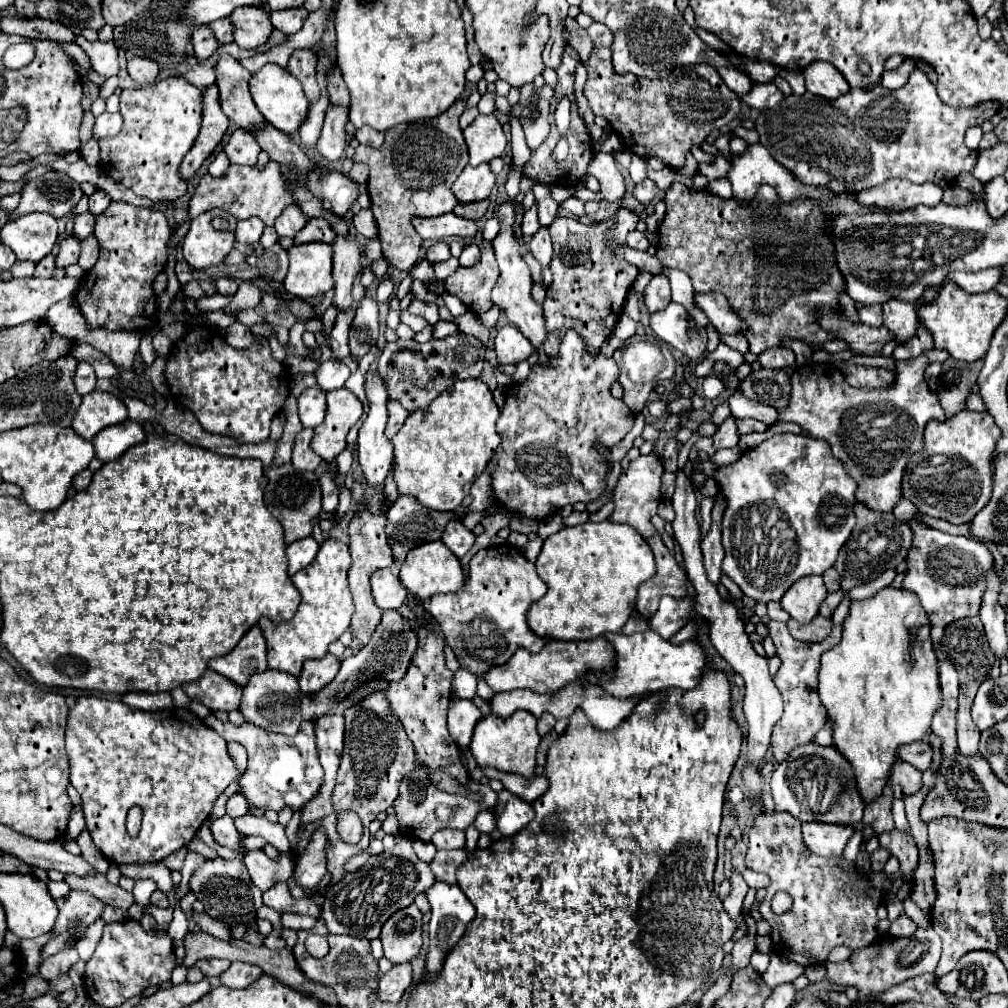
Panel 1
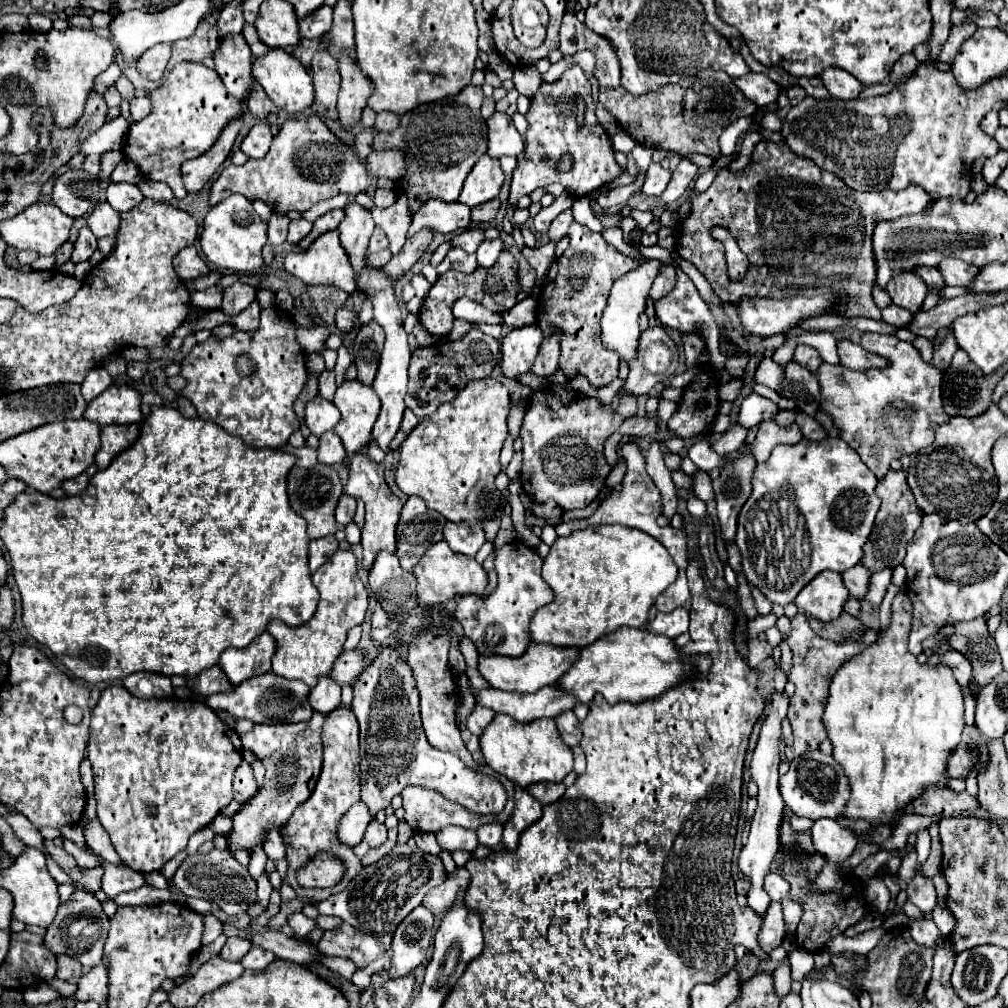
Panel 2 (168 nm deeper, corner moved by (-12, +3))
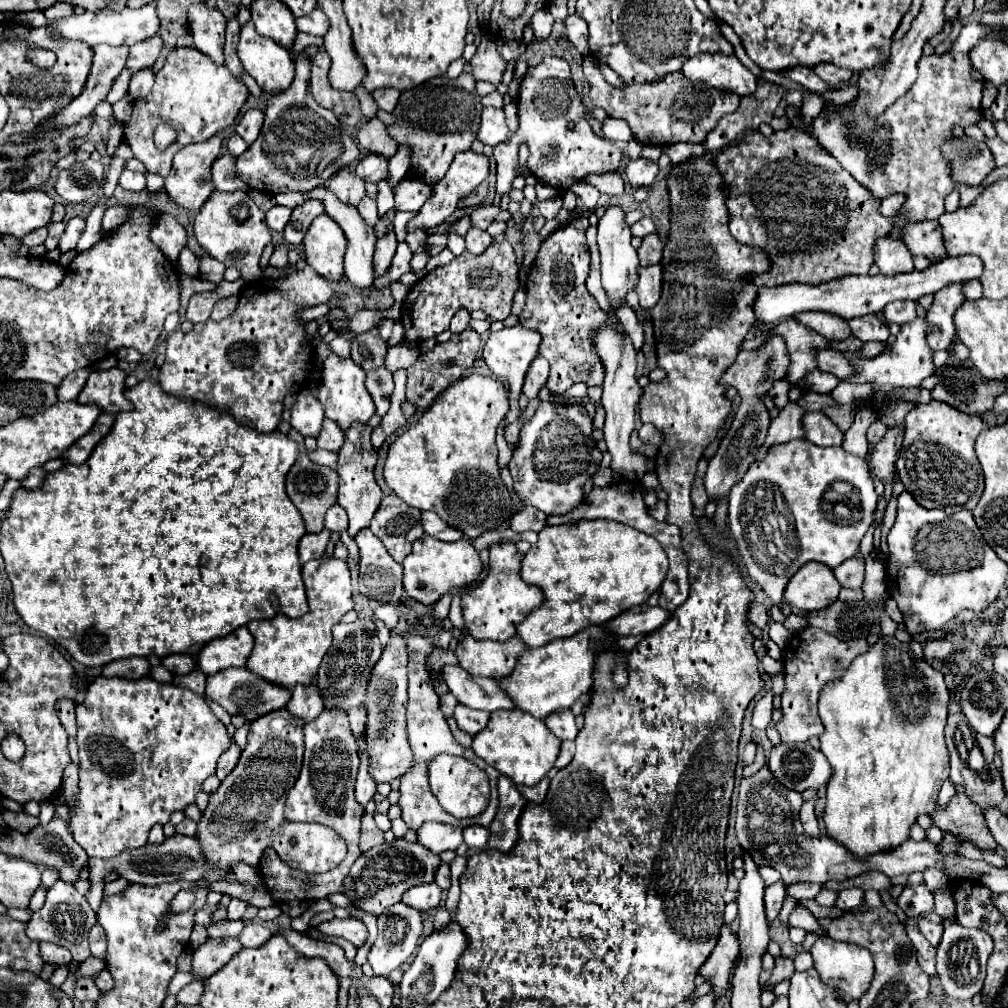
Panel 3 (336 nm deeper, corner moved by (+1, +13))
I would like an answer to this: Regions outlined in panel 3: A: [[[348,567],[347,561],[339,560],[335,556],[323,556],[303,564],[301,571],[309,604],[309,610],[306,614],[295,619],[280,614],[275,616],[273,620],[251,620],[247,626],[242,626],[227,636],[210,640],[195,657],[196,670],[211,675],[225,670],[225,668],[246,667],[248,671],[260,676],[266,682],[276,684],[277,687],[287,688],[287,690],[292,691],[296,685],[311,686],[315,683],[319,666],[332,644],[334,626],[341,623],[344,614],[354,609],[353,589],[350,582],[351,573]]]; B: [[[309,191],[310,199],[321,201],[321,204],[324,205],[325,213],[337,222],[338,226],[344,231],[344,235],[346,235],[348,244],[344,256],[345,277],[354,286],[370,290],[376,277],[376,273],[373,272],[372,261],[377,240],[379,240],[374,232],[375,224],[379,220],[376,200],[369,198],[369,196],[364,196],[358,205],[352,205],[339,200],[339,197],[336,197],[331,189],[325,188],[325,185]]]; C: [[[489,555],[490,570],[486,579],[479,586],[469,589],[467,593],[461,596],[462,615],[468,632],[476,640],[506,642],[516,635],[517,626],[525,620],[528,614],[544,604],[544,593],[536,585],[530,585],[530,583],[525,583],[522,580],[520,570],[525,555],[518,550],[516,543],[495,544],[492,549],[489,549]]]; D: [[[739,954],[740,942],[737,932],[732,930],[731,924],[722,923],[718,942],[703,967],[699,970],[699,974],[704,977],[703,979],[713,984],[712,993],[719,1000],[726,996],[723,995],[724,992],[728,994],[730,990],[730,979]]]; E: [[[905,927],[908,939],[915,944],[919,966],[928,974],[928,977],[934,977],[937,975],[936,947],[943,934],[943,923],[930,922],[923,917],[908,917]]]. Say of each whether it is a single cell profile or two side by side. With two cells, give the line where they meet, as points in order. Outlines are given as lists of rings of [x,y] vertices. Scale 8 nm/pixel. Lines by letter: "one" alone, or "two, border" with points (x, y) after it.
A: two, border (247, 626), (247, 630), (253, 638), (253, 645), (245, 660), (245, 666)
B: two, border (357, 205), (358, 213), (368, 223), (374, 225)
C: one
D: one
E: two, border (917, 918), (919, 931), (935, 947)

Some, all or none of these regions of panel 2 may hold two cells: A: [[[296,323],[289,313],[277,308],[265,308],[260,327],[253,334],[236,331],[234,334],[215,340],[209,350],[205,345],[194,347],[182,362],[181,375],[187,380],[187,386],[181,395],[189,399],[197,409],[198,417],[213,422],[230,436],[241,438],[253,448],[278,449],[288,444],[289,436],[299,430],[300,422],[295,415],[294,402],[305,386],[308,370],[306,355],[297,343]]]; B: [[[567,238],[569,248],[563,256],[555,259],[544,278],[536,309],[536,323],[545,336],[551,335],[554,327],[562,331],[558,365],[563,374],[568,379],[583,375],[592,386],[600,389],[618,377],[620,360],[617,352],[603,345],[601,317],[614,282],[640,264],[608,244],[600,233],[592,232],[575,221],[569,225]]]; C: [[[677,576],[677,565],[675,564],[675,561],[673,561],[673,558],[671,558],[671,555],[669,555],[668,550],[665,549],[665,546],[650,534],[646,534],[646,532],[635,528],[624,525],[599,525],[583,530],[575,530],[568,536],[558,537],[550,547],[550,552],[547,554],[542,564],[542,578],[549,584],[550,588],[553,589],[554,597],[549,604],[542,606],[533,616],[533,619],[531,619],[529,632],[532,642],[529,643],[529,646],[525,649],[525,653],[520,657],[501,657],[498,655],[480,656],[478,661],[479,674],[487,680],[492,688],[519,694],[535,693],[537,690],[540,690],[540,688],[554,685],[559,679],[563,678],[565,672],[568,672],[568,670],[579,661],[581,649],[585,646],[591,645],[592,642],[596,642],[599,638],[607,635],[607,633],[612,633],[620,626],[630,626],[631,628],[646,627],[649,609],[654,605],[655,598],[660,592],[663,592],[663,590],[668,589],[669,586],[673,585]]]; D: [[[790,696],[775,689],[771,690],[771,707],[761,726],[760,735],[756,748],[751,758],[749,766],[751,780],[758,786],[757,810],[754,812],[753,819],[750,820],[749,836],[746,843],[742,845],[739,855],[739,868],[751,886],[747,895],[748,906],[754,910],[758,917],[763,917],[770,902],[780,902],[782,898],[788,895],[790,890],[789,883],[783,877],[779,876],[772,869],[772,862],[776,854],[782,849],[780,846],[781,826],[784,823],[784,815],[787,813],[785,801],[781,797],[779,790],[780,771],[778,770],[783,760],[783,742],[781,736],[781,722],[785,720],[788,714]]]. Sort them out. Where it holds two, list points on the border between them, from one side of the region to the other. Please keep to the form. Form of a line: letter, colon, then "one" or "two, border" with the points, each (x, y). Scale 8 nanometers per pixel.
A: one
B: one
C: two, border (532, 642), (546, 642), (554, 645), (578, 646), (581, 648)
D: two, border (773, 870), (764, 876), (762, 884), (762, 888), (771, 901)

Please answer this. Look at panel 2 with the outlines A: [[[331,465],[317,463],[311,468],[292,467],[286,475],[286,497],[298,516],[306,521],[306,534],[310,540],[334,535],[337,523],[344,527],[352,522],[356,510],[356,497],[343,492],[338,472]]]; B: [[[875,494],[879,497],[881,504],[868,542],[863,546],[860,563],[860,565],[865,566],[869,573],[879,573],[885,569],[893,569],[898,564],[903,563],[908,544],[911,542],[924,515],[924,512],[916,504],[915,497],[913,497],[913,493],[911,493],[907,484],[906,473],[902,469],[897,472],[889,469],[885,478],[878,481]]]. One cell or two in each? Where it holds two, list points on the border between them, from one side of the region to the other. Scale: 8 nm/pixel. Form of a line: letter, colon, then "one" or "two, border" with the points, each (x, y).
A: two, border (343, 492), (338, 497), (333, 510), (333, 517), (338, 522)
B: one

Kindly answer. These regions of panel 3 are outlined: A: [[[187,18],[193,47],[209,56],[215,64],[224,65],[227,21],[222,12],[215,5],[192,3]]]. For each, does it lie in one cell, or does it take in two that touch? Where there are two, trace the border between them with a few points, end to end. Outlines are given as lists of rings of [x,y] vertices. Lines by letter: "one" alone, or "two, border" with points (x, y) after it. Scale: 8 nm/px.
A: one

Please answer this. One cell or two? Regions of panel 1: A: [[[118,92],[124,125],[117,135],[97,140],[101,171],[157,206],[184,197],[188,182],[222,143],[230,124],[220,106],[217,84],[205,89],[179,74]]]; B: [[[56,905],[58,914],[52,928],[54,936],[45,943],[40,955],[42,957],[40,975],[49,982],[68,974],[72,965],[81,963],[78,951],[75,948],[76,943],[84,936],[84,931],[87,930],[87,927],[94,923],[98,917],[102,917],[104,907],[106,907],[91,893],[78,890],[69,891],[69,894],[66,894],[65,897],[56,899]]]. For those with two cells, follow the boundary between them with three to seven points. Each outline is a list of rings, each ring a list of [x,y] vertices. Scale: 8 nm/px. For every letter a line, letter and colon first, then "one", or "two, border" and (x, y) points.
A: two, border (205, 89), (202, 95), (201, 122), (198, 134), (178, 166), (178, 174), (188, 181)
B: two, border (74, 947), (64, 947), (42, 960)

